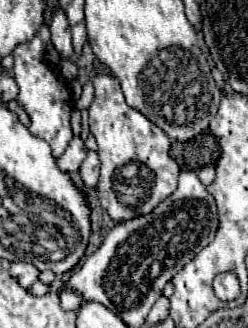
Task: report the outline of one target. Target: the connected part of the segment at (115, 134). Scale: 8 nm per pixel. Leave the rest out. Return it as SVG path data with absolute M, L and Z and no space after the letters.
M97 74L93 78L93 86L95 98L89 106L89 128L99 144L97 152L101 160L101 176L97 194L101 206L113 220L119 222L149 214L177 188L179 164L169 156L171 140L141 112L127 106L119 80Z

